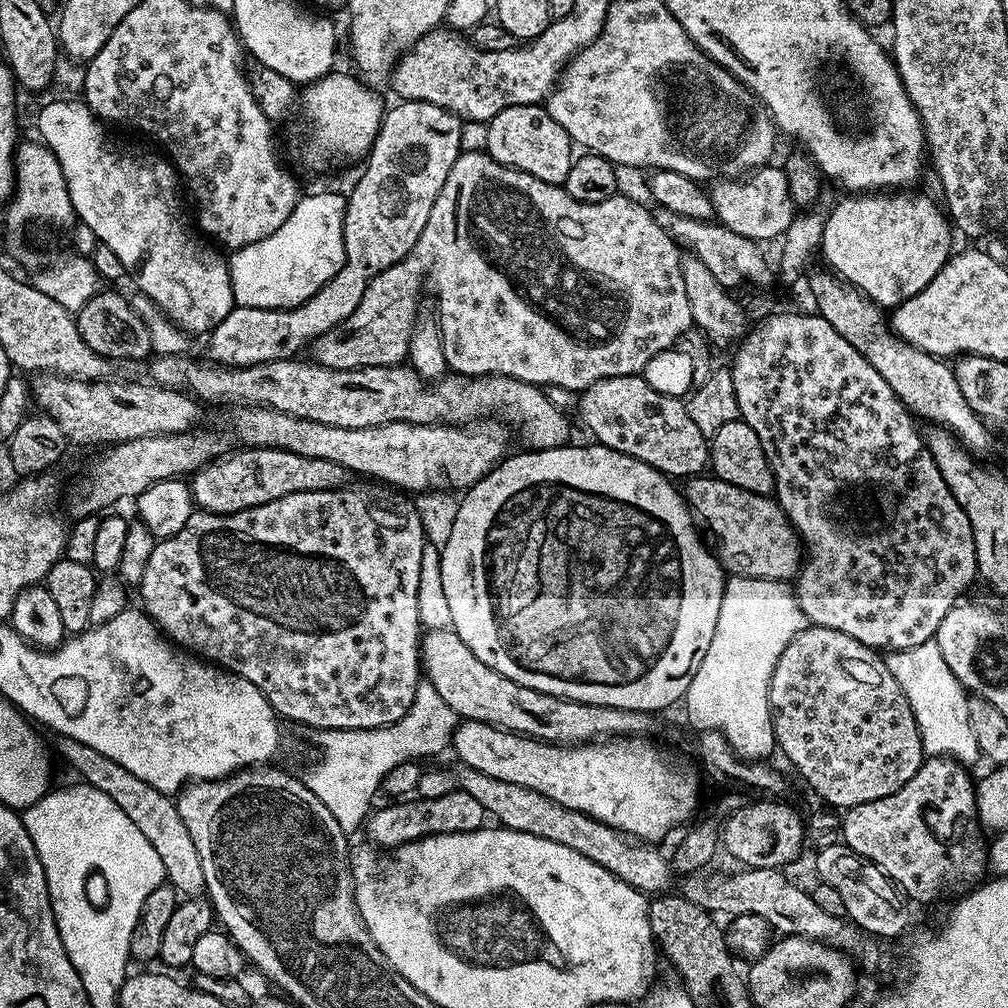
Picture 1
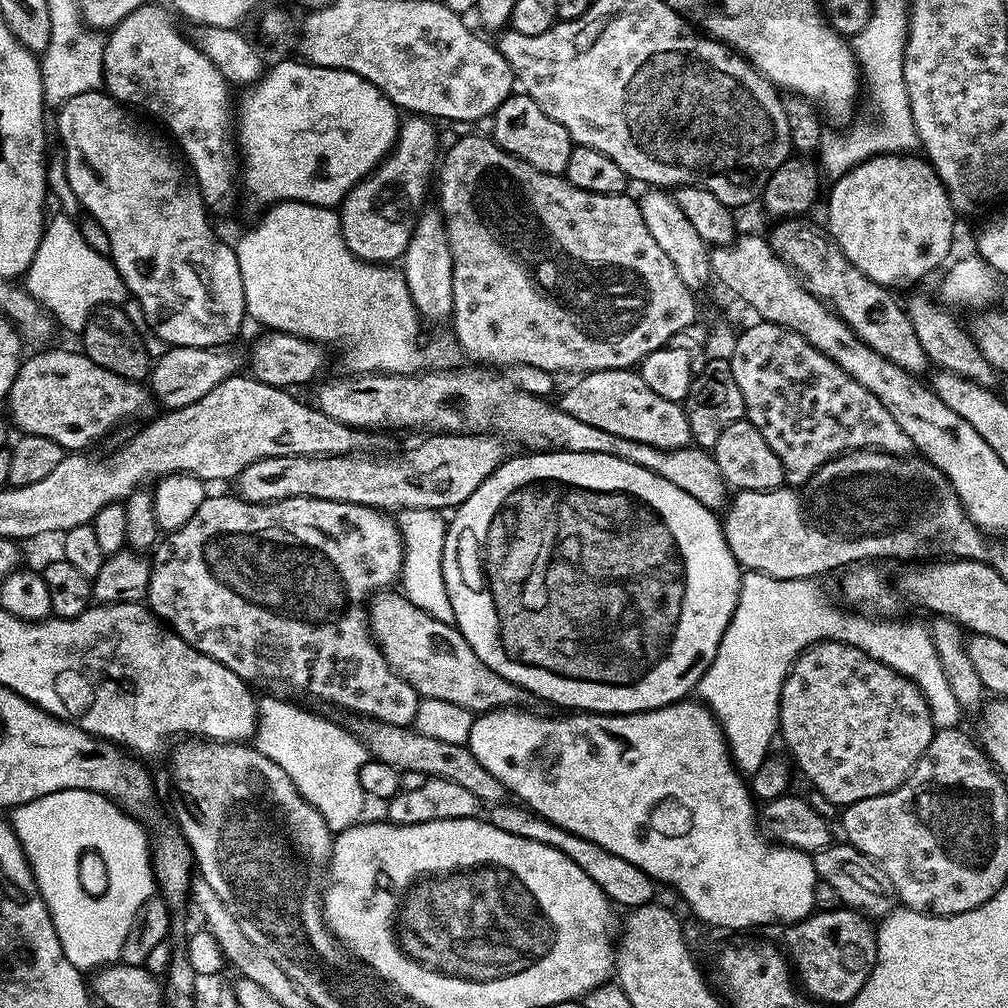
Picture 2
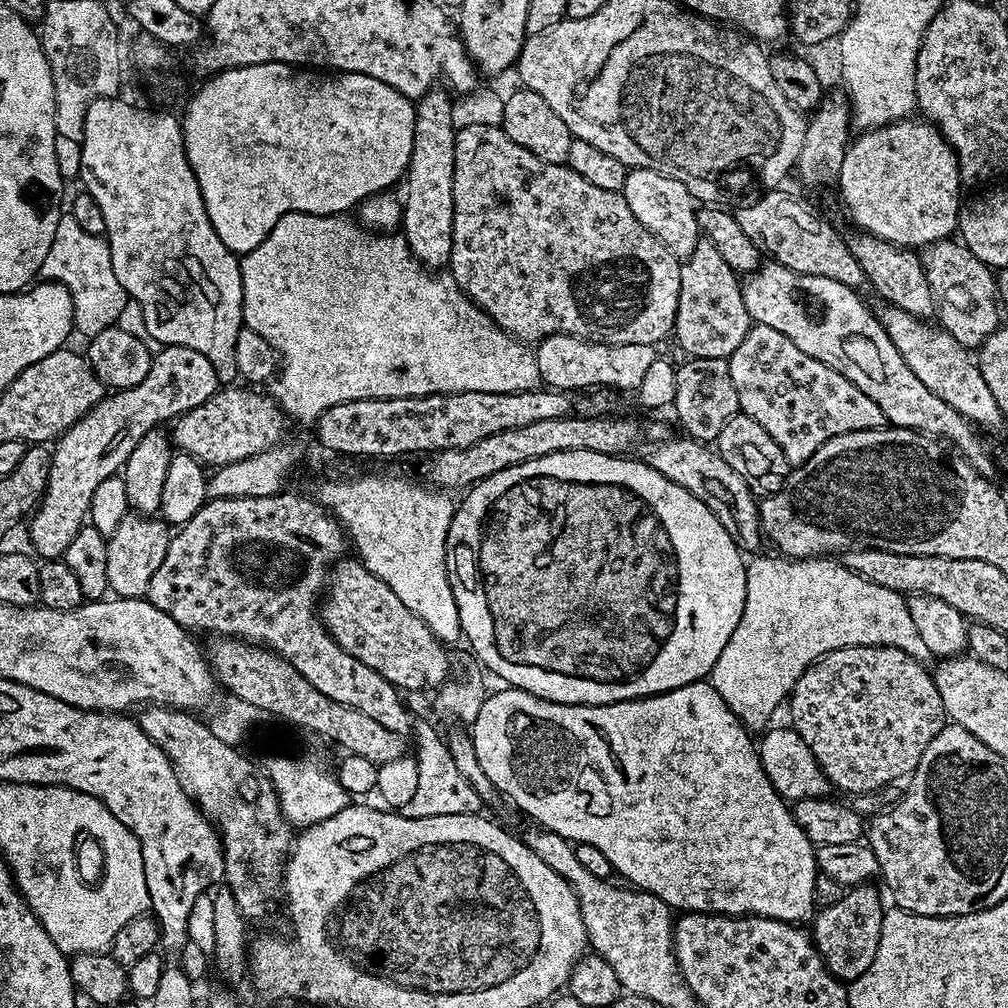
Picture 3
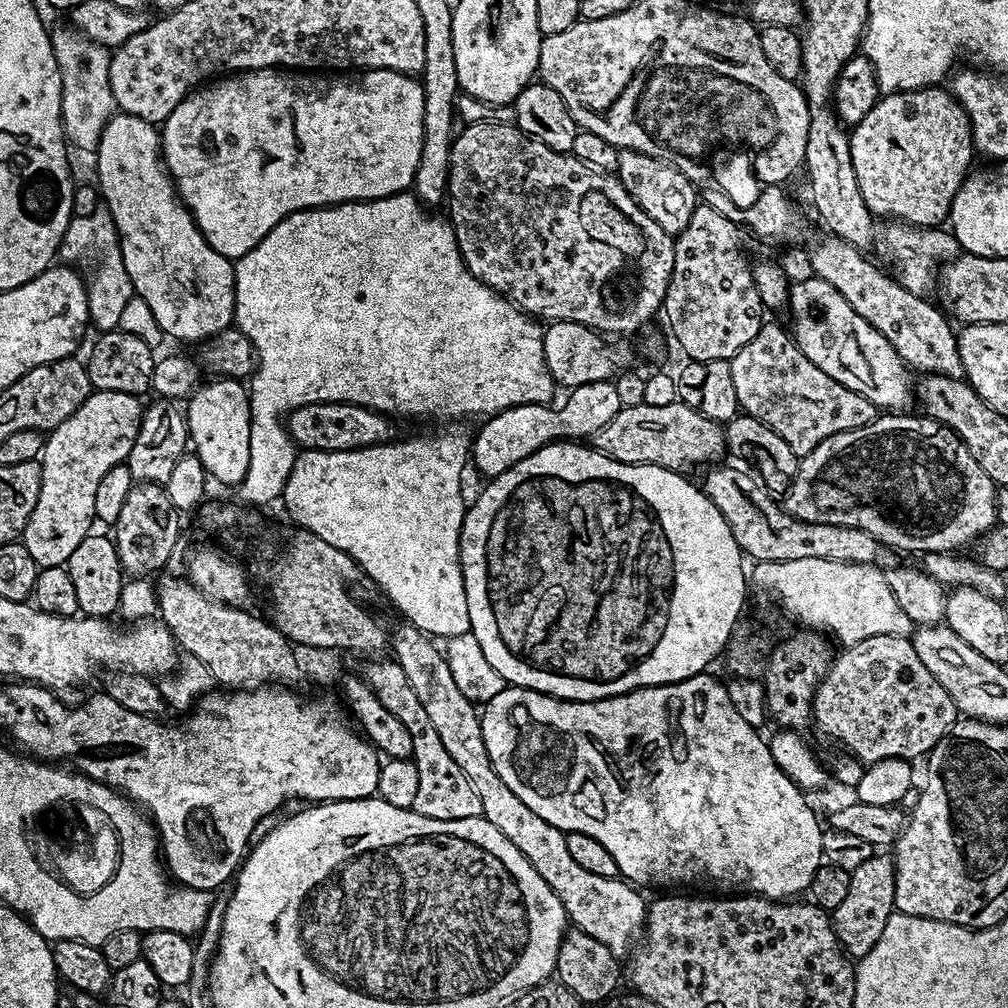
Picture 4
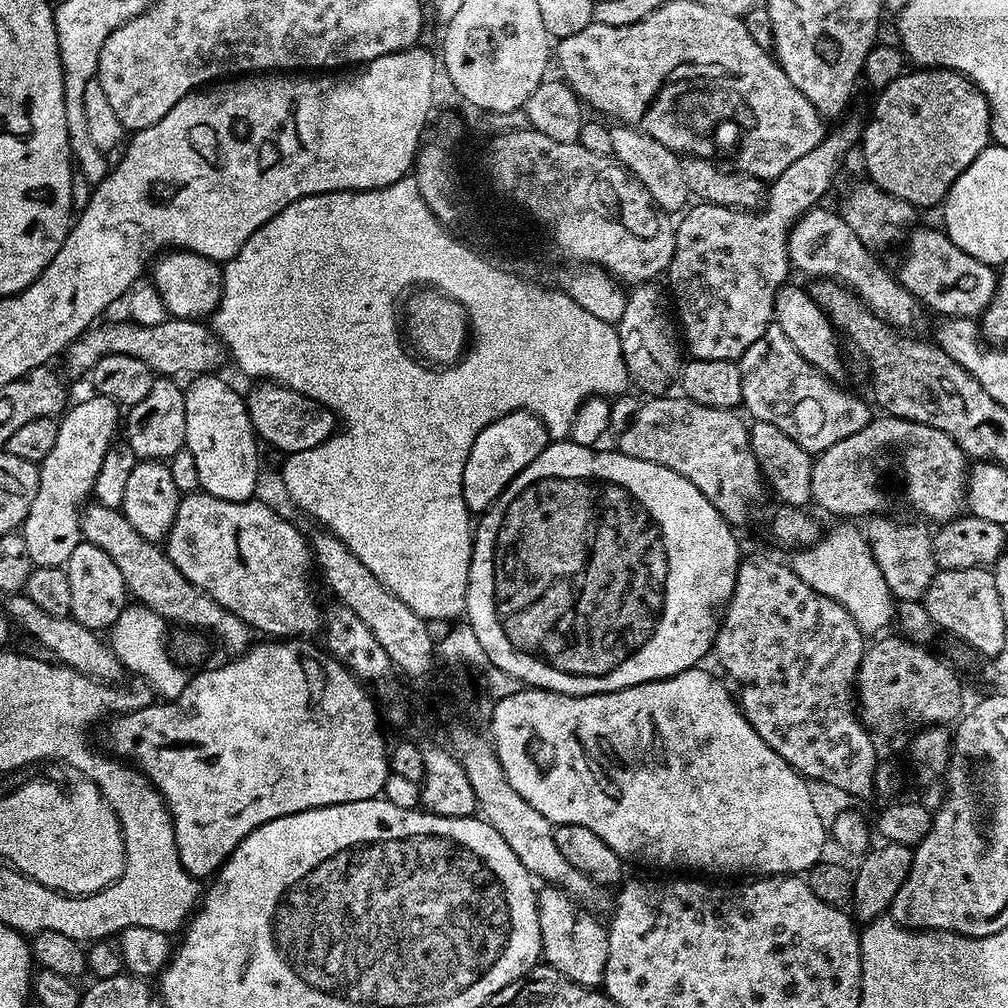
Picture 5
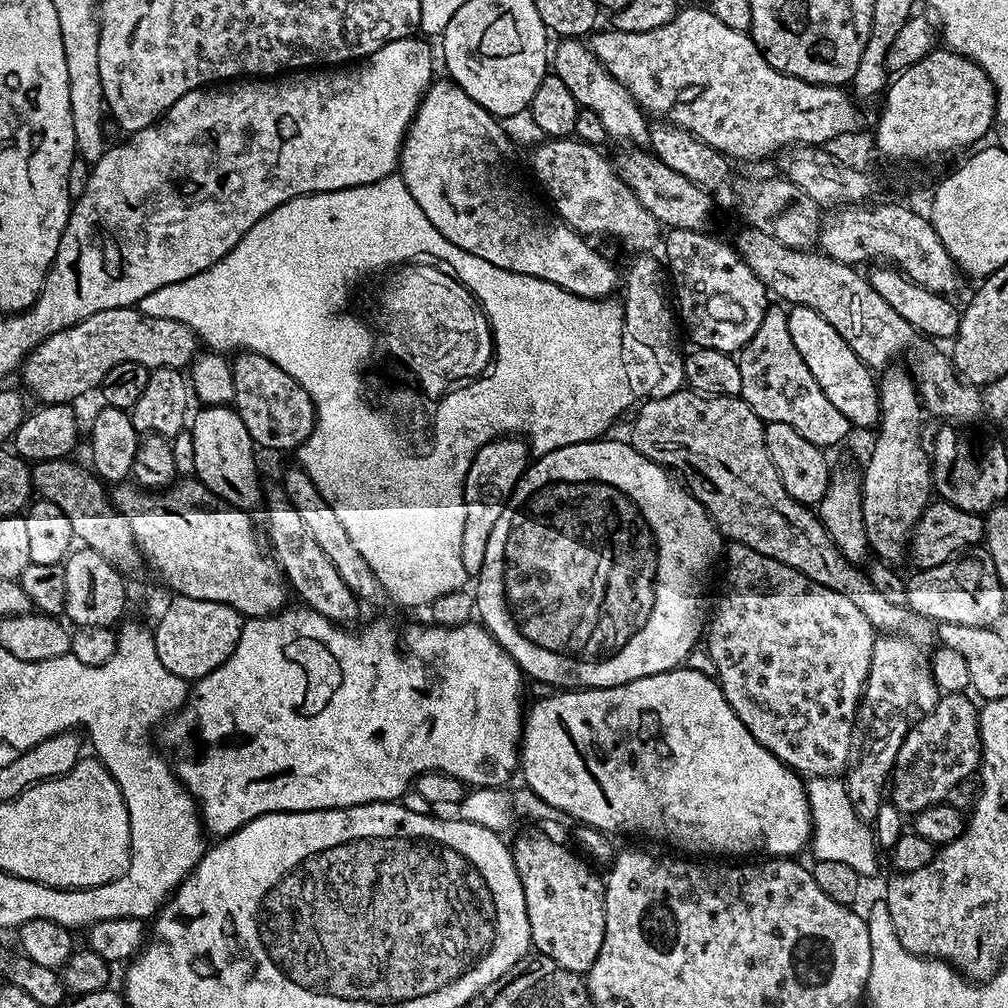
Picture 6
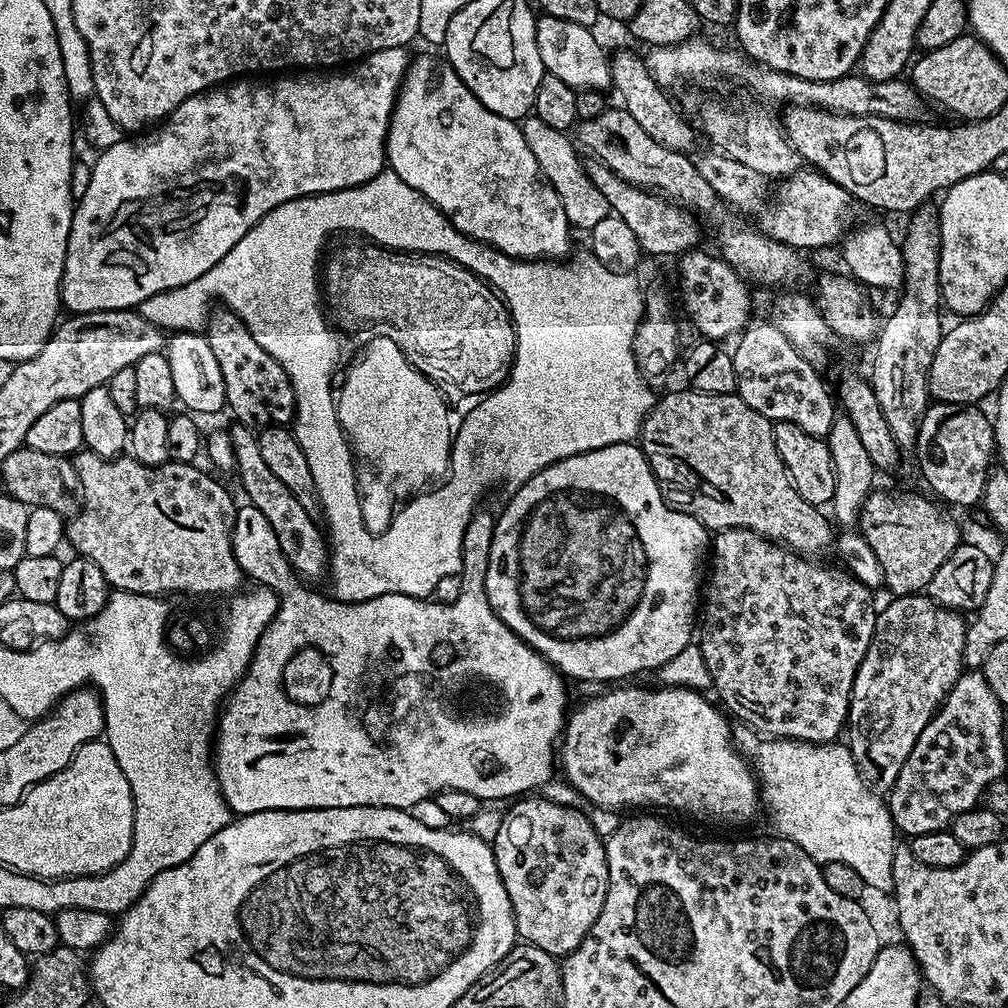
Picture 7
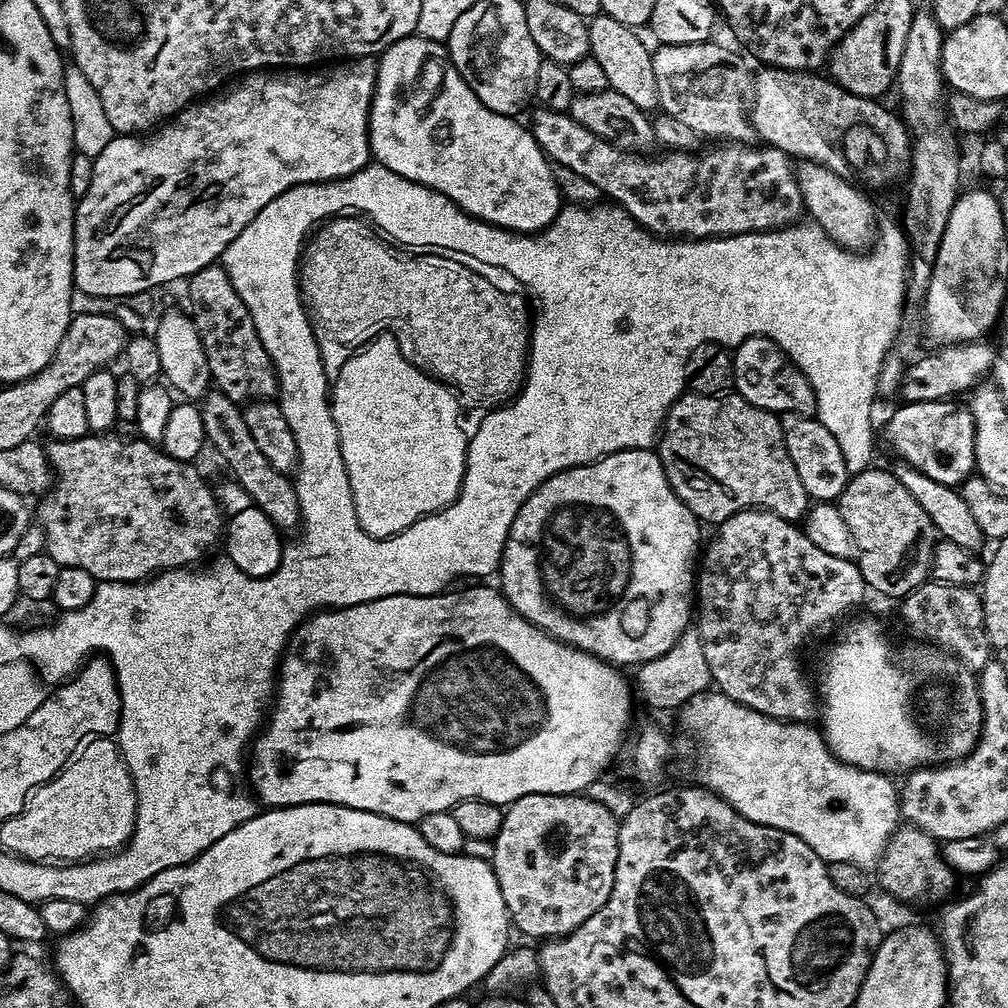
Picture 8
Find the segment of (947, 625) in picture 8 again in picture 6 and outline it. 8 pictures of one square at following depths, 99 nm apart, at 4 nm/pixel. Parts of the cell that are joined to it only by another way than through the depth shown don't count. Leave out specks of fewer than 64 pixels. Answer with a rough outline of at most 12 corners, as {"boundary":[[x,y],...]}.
{"boundary":[[876,637],[848,797],[880,812],[908,729],[942,695],[927,651]]}

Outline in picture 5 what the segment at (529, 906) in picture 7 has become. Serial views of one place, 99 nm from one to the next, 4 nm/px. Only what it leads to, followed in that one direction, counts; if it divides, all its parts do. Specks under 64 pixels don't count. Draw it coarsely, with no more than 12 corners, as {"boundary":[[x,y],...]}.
{"boundary":[[539,889],[543,959],[604,983],[608,930],[568,893]]}

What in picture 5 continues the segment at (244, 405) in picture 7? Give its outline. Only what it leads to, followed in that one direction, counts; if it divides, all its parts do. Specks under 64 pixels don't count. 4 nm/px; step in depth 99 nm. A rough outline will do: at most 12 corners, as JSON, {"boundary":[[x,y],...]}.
{"boundary":[[279,382],[246,392],[252,431],[283,454],[338,428],[325,404]]}

